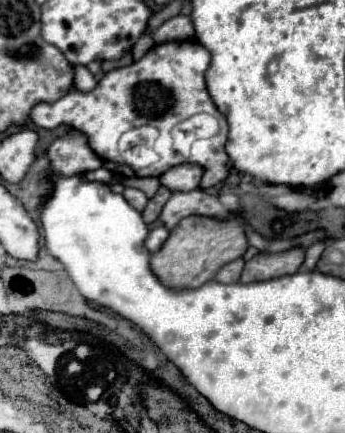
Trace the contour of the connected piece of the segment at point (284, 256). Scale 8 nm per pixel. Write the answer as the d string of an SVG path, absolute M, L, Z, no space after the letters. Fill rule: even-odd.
M296 247L284 253L258 253L252 257L242 271L240 281L242 283L252 283L252 281L266 281L282 275L292 275L300 269L304 261L304 249Z

